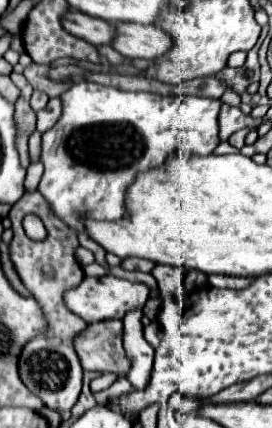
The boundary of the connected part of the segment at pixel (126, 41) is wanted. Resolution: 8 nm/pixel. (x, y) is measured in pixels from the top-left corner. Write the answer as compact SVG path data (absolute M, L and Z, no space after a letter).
M116 25L120 37L112 45L130 59L158 59L172 49L172 37L154 25Z

